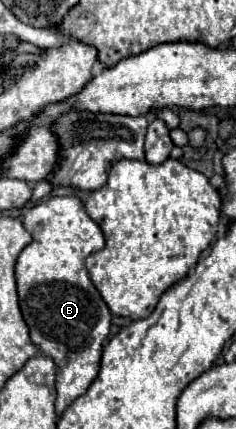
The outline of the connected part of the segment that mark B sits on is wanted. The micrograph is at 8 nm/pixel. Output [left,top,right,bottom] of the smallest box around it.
[16,197,112,413]

